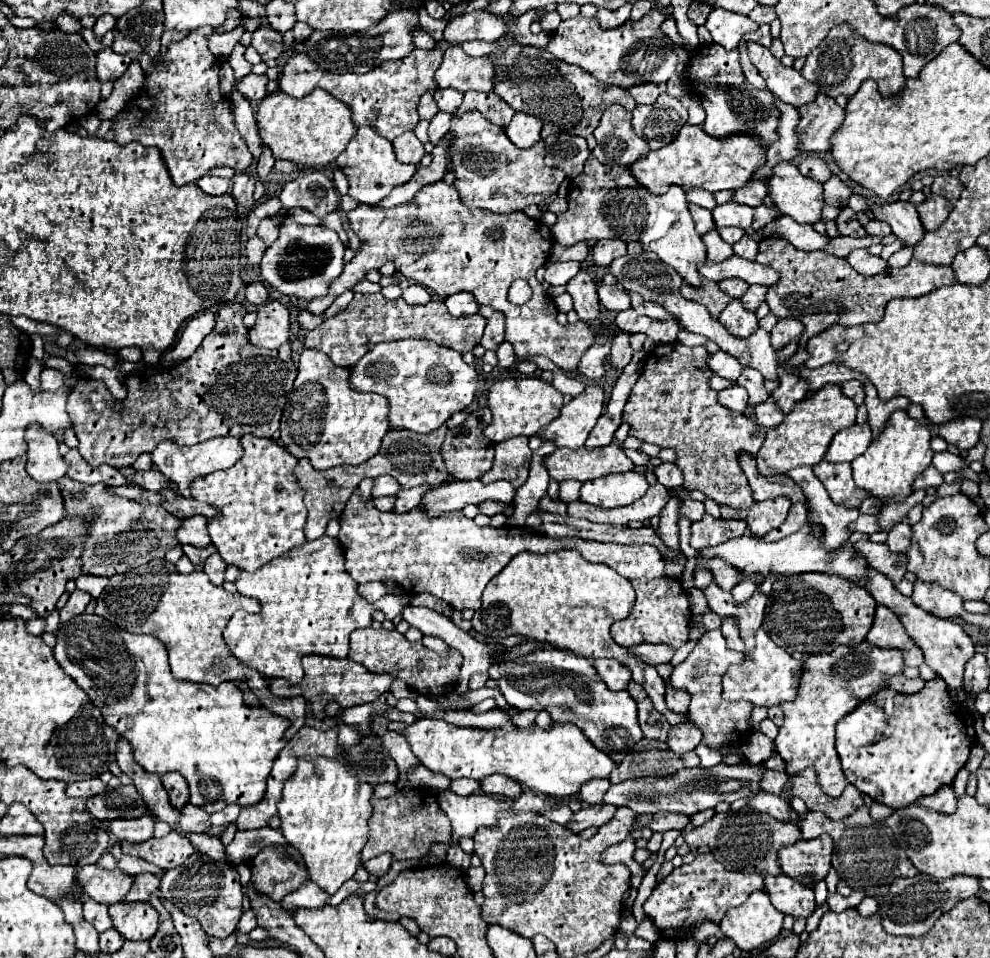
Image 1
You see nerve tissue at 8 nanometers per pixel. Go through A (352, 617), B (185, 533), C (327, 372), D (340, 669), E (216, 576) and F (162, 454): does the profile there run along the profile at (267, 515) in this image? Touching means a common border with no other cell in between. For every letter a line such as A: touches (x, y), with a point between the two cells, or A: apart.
A: touches (272, 560)
B: touches (209, 531)
C: touches (290, 453)
D: apart
E: touches (221, 557)
F: touches (217, 470)

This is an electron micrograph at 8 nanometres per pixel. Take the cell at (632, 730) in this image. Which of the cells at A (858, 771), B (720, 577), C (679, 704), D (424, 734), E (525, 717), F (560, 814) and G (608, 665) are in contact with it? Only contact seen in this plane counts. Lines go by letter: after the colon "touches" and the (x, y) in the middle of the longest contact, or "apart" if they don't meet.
A: apart
B: apart
C: apart
D: touches (588, 739)
E: touches (529, 709)
F: apart
G: touches (603, 681)

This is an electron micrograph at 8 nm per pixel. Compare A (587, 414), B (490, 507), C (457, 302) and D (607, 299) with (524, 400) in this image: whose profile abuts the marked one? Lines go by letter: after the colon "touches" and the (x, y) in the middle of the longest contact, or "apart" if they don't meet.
A: touches (551, 421)
B: apart
C: apart
D: apart

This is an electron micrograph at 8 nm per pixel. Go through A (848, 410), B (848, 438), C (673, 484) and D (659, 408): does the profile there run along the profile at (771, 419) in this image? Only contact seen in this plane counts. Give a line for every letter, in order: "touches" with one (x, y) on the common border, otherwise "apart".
A: touches (776, 426)
B: apart
C: apart
D: touches (757, 423)

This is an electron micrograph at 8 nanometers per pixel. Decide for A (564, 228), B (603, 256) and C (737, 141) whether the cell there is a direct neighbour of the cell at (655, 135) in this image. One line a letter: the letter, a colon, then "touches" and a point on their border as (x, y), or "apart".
A: apart
B: apart
C: touches (672, 140)

